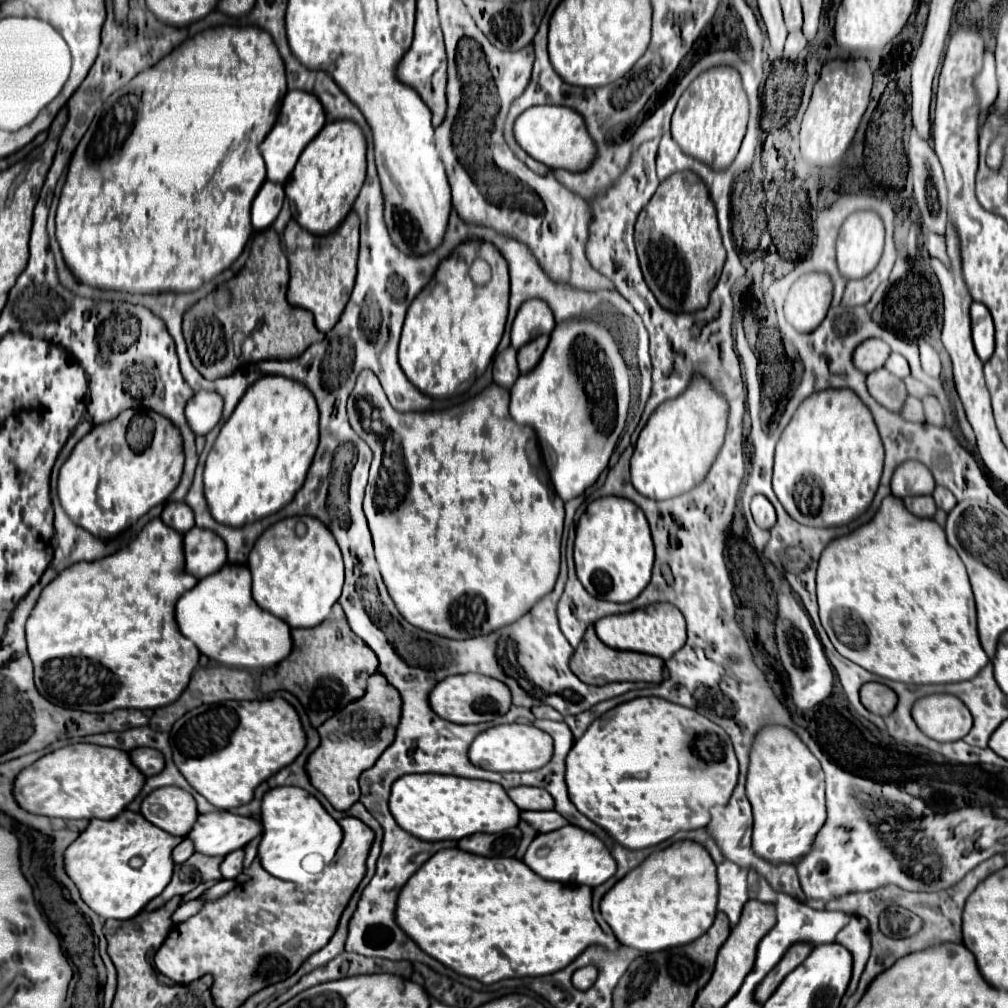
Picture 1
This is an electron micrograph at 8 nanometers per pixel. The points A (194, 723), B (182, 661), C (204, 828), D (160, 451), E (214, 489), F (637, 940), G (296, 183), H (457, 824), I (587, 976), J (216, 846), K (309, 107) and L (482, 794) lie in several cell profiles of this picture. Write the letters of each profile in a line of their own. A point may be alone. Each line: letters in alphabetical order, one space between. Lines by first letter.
A
B
C J
D
E
F
G
H L
I
K

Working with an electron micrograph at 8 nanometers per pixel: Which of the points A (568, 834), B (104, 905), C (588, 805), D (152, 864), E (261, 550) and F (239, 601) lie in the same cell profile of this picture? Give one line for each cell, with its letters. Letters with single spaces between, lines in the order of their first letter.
A
B D
C
E
F

